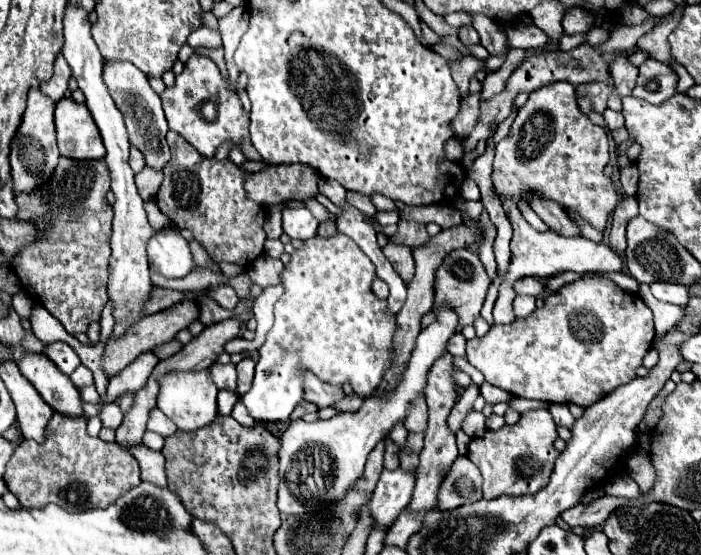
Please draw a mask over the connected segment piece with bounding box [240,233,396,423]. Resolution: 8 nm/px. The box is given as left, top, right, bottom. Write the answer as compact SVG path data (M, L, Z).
M338 233L330 239L312 237L302 249L292 253L292 261L282 271L284 295L274 305L274 327L268 331L266 343L260 347L252 389L242 395L248 415L256 423L286 421L294 407L302 401L302 373L312 371L322 381L336 387L350 387L360 395L374 395L376 387L390 367L392 339L396 333L396 317L388 313L386 301L378 299L370 285L376 277L372 261L356 247L352 239Z

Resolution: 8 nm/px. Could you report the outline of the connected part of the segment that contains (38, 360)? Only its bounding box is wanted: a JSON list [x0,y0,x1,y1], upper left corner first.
[18,353,86,417]

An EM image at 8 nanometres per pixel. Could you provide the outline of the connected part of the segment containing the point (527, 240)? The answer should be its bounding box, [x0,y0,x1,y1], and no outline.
[502,199,624,283]

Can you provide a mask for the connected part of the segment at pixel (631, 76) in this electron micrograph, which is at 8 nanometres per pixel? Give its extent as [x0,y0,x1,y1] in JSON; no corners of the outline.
[610,55,638,97]

